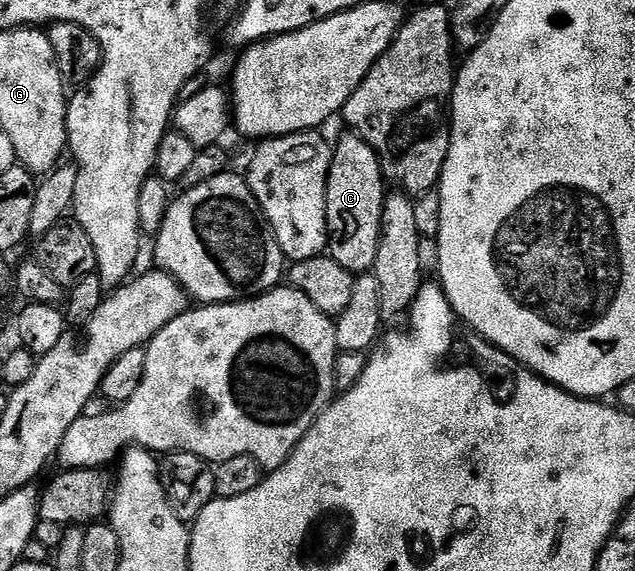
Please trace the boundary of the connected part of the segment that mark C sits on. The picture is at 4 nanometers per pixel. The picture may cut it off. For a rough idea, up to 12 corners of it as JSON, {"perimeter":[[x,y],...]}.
{"perimeter":[[352,132],[327,176],[328,257],[370,273],[387,183]]}

